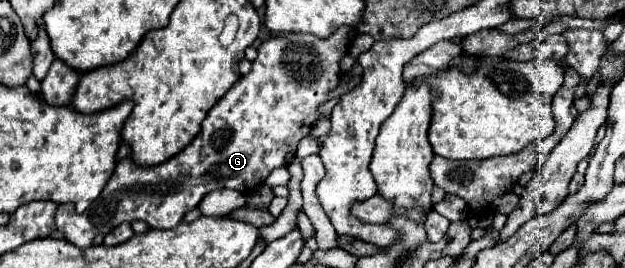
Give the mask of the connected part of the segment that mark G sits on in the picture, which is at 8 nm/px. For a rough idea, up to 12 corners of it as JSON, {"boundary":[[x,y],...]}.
{"boundary":[[356,31],[278,35],[168,161],[132,157],[56,227],[80,249],[250,193],[322,119]]}

